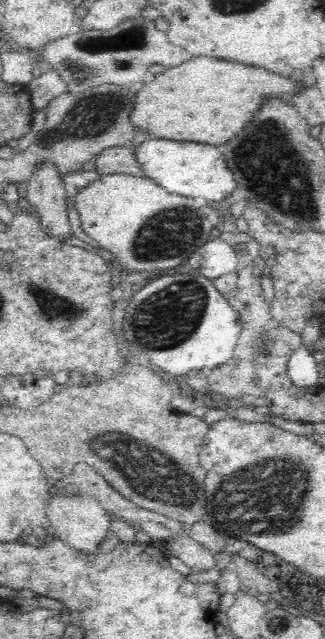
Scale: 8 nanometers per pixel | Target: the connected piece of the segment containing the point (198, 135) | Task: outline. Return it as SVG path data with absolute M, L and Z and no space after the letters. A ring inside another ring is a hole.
M194 56L154 75L154 81L136 93L130 122L138 133L146 131L161 140L208 143L220 147L236 137L236 133L256 117L266 95L284 97L290 102L296 96L296 86L292 80L268 73L266 69Z

